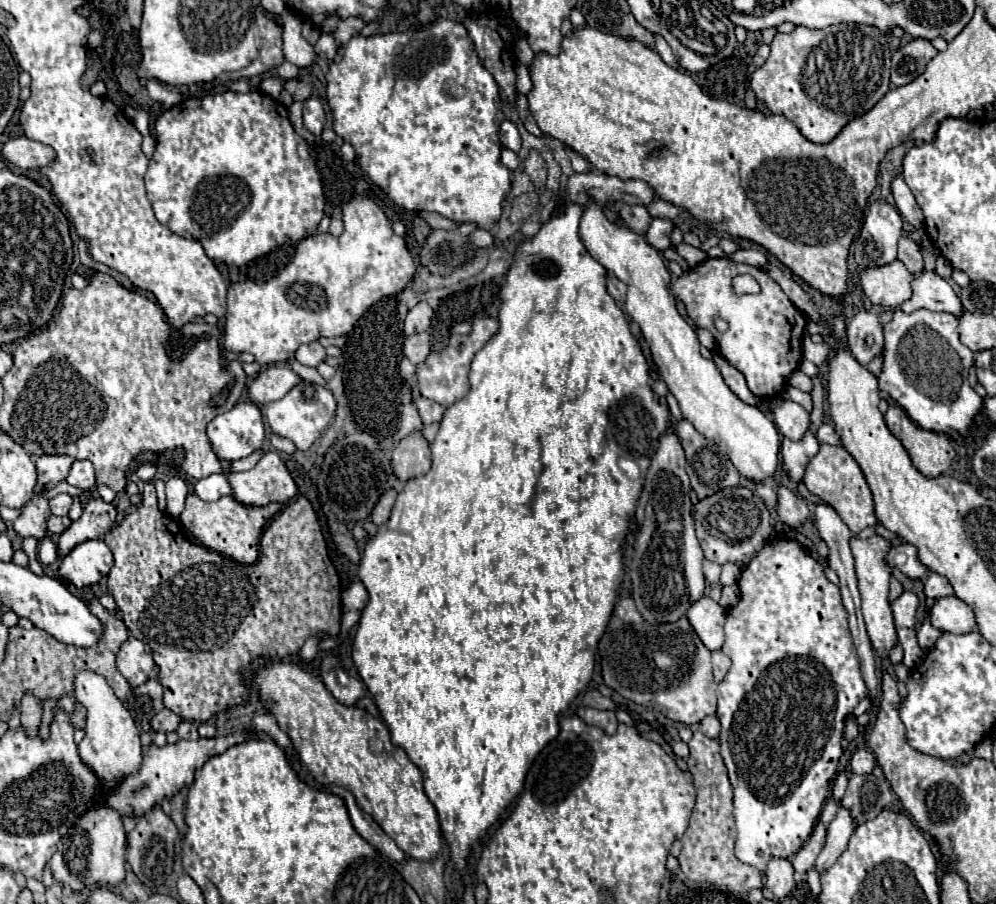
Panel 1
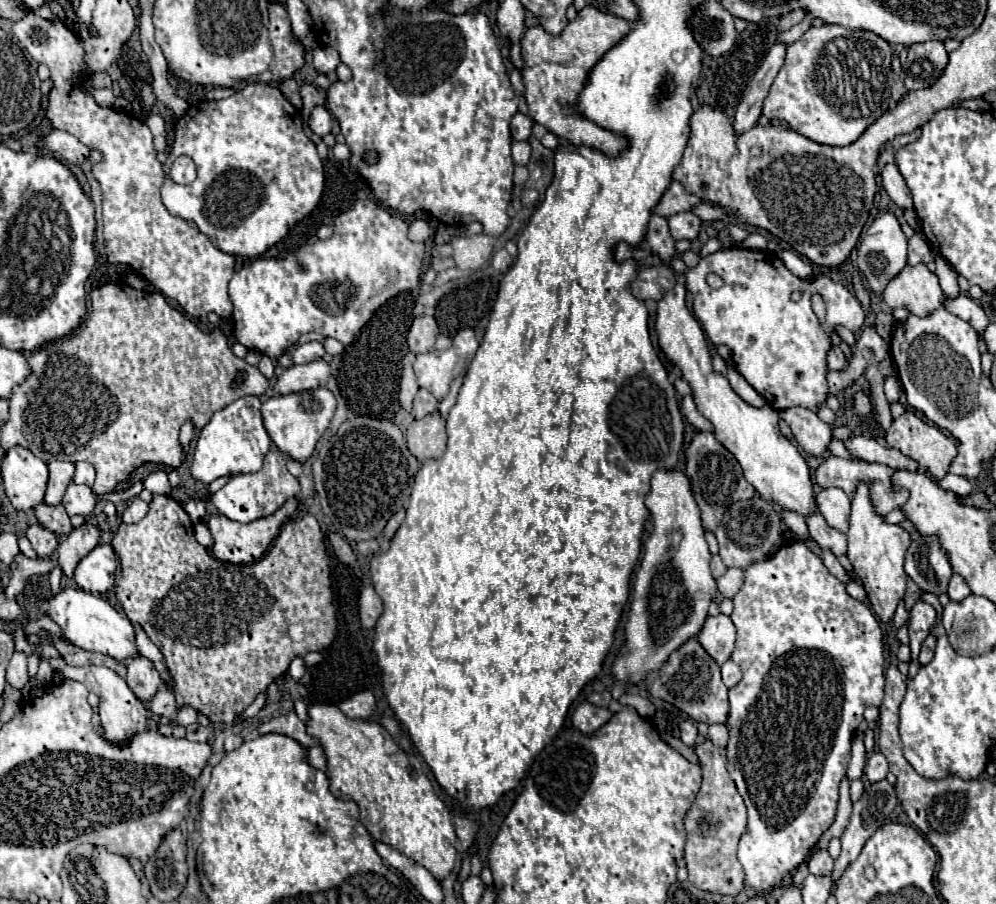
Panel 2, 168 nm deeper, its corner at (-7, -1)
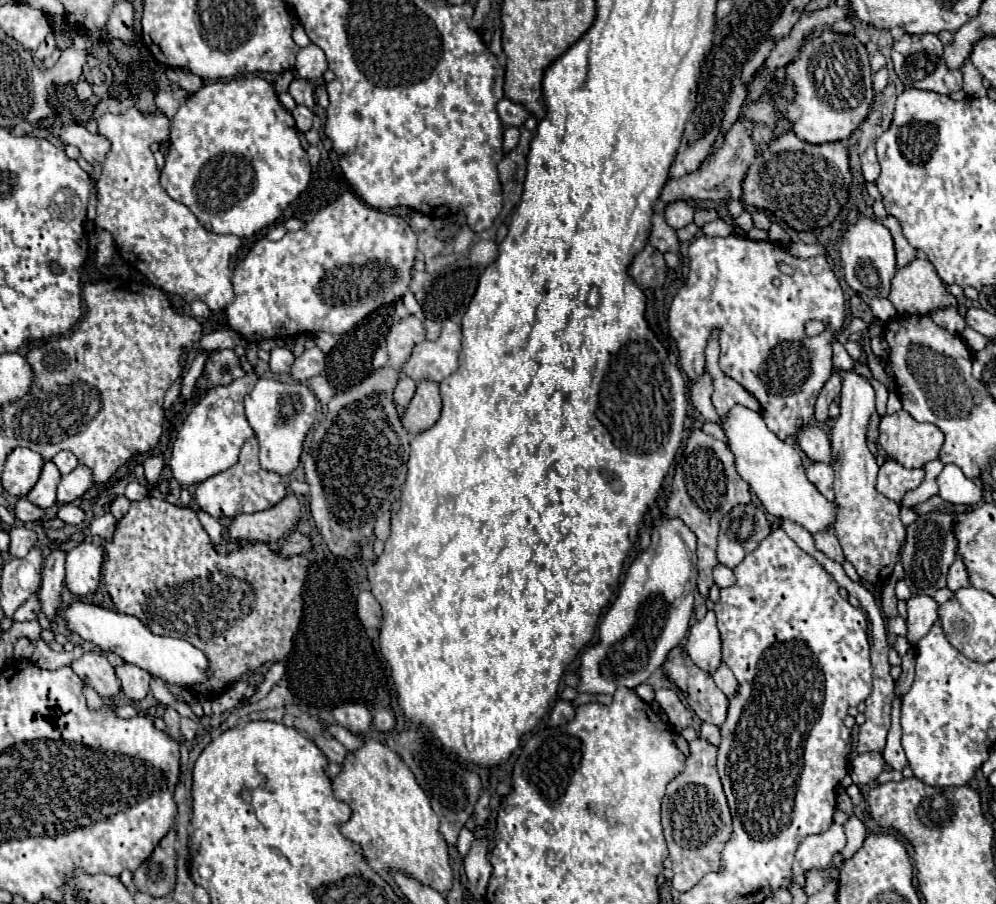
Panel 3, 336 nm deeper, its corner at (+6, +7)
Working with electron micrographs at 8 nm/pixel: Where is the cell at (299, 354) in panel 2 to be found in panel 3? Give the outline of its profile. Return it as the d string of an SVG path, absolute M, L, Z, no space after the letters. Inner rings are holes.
M276 347L270 351L270 369L274 373L288 373L294 361L294 353L288 347Z

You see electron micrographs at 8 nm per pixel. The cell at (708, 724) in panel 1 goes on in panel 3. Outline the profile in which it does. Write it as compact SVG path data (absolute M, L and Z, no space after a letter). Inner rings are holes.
M702 723L700 737L706 739L708 743L712 743L712 745L718 745L720 743L720 729L716 725L712 725L712 723Z

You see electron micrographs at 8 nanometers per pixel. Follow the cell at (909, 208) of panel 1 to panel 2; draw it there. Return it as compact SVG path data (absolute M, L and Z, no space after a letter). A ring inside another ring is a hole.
M887 163L887 165L881 169L881 183L883 183L887 195L889 195L901 209L911 209L911 207L913 207L913 201L911 201L911 197L909 197L909 187L905 185L905 179L901 177L897 165Z

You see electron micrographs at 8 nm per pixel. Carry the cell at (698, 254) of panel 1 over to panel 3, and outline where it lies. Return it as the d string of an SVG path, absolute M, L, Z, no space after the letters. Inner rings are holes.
M716 219L716 221L712 221L712 223L706 223L706 225L702 227L702 233L704 233L704 235L710 235L710 237L726 237L726 235L732 233L732 227L726 225L722 219Z

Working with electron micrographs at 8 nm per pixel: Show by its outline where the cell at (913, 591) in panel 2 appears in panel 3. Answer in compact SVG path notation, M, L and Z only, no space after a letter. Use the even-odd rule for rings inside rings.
M898 563L896 569L894 569L894 573L892 573L892 577L890 577L890 579L886 581L886 585L882 587L882 613L884 613L886 617L896 617L896 603L898 603L898 599L896 599L894 589L896 589L896 583L898 583L902 577L904 577L904 571L902 571L902 565Z

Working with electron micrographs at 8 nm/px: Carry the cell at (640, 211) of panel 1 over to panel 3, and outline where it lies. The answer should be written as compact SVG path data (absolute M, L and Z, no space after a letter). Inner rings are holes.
M658 213L652 215L652 227L650 227L648 243L654 249L658 249L660 253L666 253L666 251L678 253L678 237L676 237L676 231L672 227L668 227L668 223L664 221L664 215L658 215Z

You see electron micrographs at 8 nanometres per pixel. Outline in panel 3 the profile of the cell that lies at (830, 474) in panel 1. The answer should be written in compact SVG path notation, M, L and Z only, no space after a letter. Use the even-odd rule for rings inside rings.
M886 459L878 471L878 491L892 501L900 501L906 491L916 489L924 479L924 469L906 469L898 461Z

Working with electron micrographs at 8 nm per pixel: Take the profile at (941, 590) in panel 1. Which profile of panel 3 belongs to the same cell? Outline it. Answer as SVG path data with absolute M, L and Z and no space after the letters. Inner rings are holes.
M956 559L952 565L950 565L950 571L948 571L948 589L950 591L958 591L962 587L968 587L968 575L966 575L966 567L960 559Z

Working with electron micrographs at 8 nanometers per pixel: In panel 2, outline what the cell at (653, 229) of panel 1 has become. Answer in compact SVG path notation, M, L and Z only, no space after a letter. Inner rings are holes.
M691 211L687 213L677 213L673 217L669 217L669 229L673 239L695 239L699 235L701 229L701 219L697 215L693 215Z

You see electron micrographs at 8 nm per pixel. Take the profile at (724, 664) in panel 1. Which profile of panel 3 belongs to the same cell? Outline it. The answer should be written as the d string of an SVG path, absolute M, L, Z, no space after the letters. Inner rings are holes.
M722 663L716 671L712 671L712 679L714 679L716 685L726 693L726 697L732 697L732 695L734 695L738 681L736 681L734 673L728 669L726 663Z

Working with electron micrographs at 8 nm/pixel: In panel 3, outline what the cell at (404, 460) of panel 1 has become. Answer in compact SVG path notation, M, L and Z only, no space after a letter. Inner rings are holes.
M422 381L416 389L414 399L410 401L410 405L402 415L402 425L412 435L422 433L424 429L430 429L438 421L440 409L442 409L442 399L438 385L432 381Z

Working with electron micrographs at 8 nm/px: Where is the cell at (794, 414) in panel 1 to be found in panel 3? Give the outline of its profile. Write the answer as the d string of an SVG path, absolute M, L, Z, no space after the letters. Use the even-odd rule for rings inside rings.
M814 423L802 425L796 433L796 443L812 461L820 461L820 463L830 463L832 461L830 441L818 425L814 425Z

